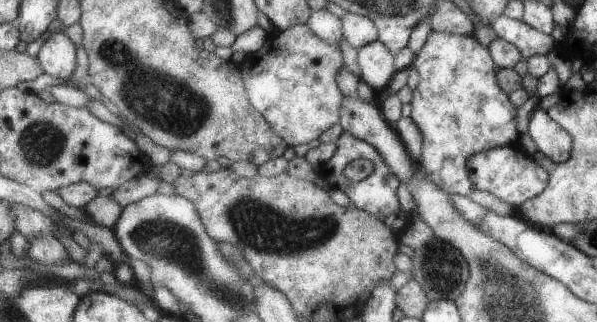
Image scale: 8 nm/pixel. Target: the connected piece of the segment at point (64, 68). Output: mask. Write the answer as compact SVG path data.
M58 26L46 38L38 57L45 73L64 81L72 78L78 67L77 47L65 28Z

